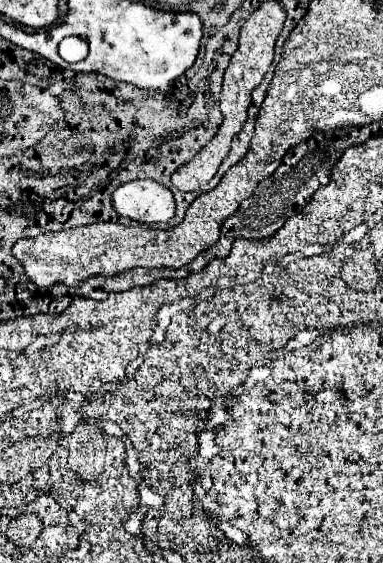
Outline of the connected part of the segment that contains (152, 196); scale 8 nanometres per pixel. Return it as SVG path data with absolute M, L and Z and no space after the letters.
M132 180L122 184L114 190L112 200L120 216L144 224L166 224L176 214L174 194L156 180Z

